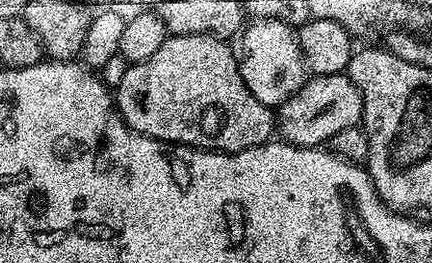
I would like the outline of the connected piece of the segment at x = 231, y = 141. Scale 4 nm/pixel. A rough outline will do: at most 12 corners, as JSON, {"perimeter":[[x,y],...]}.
{"perimeter":[[169,36],[115,90],[131,130],[238,152],[275,112],[219,36]]}

